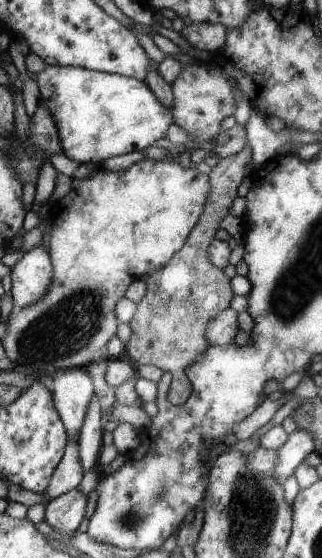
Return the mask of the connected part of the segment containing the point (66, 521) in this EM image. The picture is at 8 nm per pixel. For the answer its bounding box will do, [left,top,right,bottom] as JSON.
[45,489,86,534]

